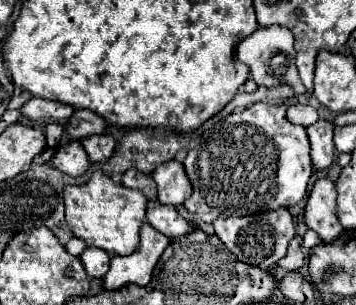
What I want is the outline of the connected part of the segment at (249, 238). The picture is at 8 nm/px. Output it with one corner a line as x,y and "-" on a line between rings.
275,210
265,212
259,216
245,216
245,218
227,218
227,220
215,220
215,236
241,260
259,268
273,268
287,252
289,240
295,236
293,218
289,210

